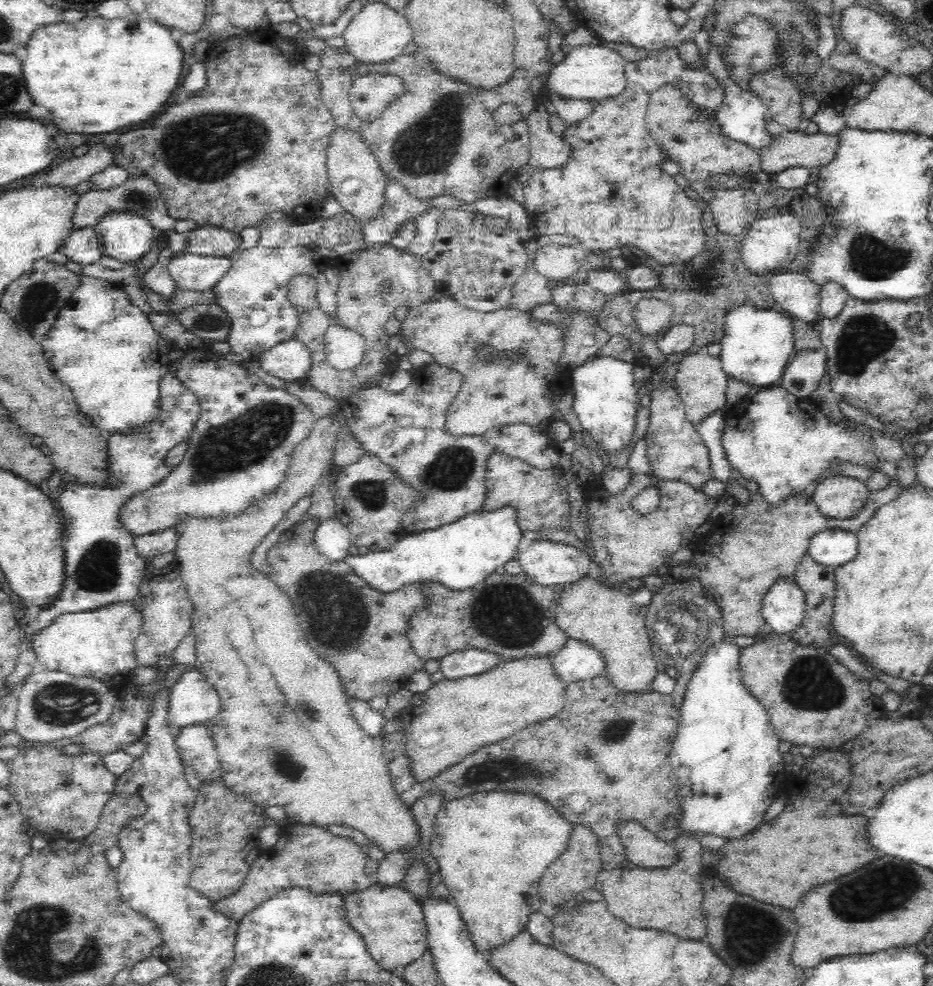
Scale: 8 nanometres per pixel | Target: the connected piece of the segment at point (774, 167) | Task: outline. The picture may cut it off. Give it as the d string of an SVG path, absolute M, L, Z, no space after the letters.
M784 132L772 137L772 142L757 148L759 169L766 174L778 174L798 166L812 168L832 160L836 136L806 135L804 132Z

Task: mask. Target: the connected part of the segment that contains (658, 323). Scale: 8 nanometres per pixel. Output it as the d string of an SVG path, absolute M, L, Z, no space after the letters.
M656 297L642 298L634 311L634 318L645 334L656 334L668 328L673 317L672 305Z

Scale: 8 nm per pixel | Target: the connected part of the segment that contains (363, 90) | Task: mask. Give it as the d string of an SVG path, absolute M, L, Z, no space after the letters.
M379 68L370 70L364 76L357 76L351 81L349 99L351 107L354 109L358 118L362 121L371 121L378 118L380 111L386 108L391 100L399 97L405 91L405 80L397 73L382 73Z

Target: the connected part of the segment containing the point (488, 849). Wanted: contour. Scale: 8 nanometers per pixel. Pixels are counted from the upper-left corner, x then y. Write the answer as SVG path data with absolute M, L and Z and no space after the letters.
M480 791L460 798L448 797L442 801L441 808L438 810L434 820L434 828L426 854L432 856L438 862L441 879L446 884L451 896L455 898L460 908L462 920L466 923L466 927L468 927L472 937L474 937L479 950L486 952L490 946L502 944L502 941L508 940L511 936L526 928L530 913L538 911L542 902L537 893L540 878L542 878L551 862L565 849L572 825L564 821L562 816L556 813L543 799L528 793L522 794L517 791Z

